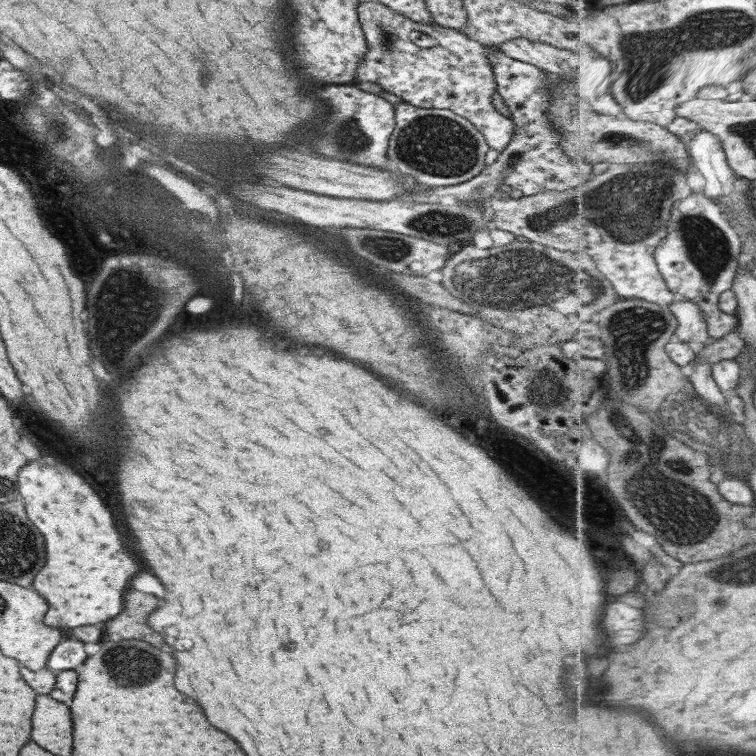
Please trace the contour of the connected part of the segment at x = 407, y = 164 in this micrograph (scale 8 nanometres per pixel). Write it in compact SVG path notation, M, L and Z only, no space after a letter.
M404 101L395 105L395 129L389 138L387 156L396 164L398 172L411 176L418 185L456 186L477 177L485 168L485 154L488 150L484 135L469 120L454 114L454 111L418 108Z

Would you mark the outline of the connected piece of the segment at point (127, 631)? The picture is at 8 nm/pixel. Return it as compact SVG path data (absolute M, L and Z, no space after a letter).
M128 590L124 594L122 614L106 624L106 632L118 634L122 640L136 638L136 640L146 640L152 646L164 646L162 636L146 624L148 614L158 606L160 606L160 600L156 596Z

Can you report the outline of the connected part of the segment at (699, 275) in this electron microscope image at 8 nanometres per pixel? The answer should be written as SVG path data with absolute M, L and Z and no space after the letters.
M692 195L675 205L669 235L655 254L662 274L679 297L692 299L705 312L712 340L724 339L741 329L739 315L731 315L719 305L721 296L735 285L740 263L745 258L744 240L732 226L722 206L711 197Z

